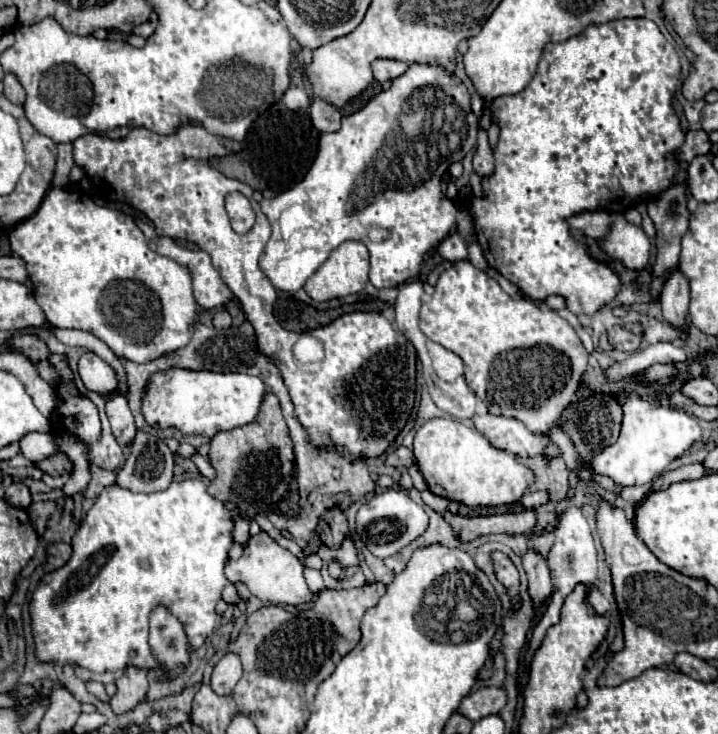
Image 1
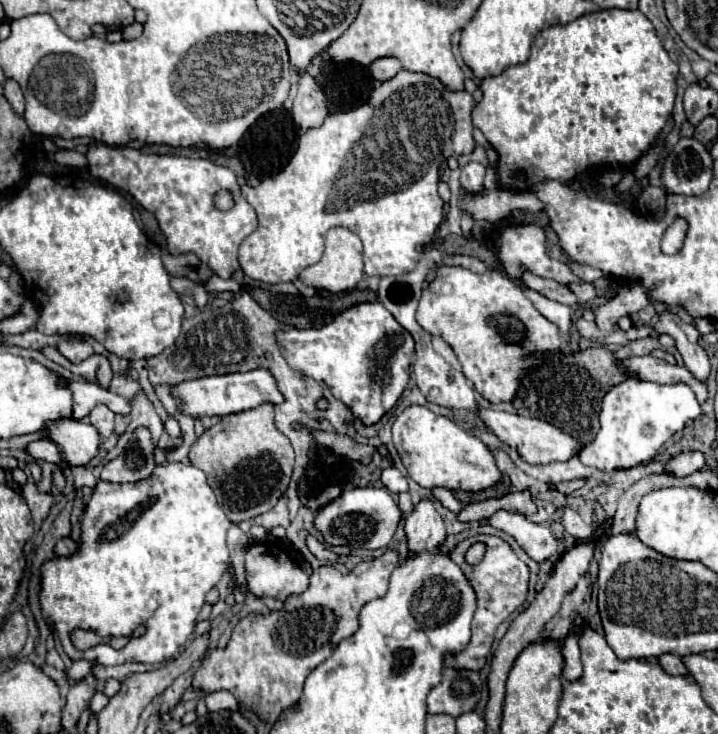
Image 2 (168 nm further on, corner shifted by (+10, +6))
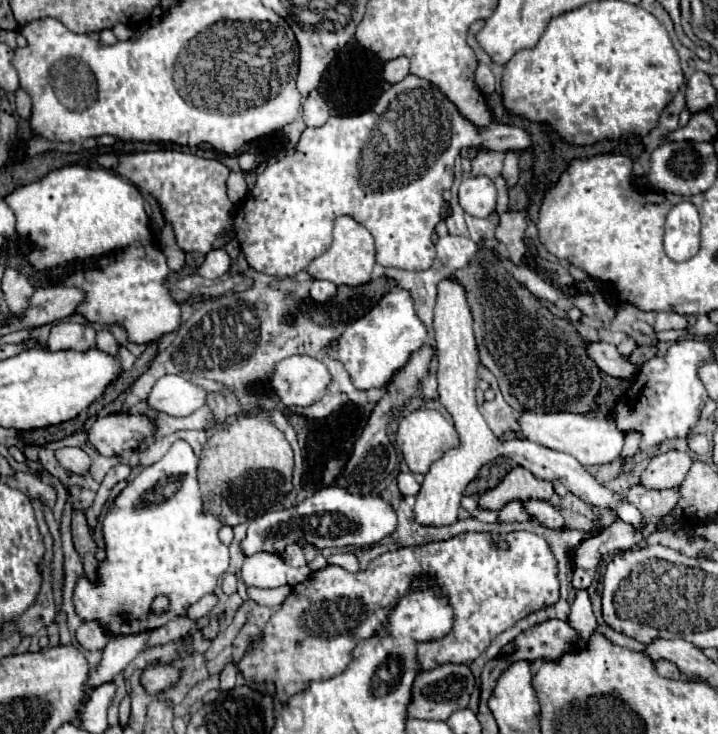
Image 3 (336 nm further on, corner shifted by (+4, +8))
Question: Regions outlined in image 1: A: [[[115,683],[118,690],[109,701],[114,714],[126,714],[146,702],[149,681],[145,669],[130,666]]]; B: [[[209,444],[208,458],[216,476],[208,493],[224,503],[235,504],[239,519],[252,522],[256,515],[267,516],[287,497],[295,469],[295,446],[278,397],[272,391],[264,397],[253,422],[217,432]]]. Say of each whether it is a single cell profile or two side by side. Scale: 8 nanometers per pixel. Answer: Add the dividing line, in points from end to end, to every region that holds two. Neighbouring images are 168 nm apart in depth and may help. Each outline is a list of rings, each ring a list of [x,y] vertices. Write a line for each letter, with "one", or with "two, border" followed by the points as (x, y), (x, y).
A: one
B: one

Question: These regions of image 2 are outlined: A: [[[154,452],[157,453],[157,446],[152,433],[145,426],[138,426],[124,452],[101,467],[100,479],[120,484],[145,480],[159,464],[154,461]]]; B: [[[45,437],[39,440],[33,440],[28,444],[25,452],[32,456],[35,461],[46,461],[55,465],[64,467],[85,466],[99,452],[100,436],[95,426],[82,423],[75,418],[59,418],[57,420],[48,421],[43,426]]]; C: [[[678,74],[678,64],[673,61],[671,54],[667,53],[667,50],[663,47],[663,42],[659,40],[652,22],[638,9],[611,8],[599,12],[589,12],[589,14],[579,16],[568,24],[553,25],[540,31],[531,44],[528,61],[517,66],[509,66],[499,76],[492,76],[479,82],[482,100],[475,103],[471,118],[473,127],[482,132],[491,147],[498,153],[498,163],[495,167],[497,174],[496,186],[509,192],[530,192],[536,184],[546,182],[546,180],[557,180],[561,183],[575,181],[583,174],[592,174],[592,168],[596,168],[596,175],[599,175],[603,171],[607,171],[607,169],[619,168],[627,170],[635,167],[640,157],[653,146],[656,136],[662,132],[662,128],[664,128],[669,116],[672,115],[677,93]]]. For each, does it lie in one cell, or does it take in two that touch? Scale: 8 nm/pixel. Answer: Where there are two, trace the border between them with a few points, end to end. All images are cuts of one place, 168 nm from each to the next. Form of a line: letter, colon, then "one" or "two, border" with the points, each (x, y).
A: one
B: two, border (46, 438), (58, 448), (62, 464)
C: one

